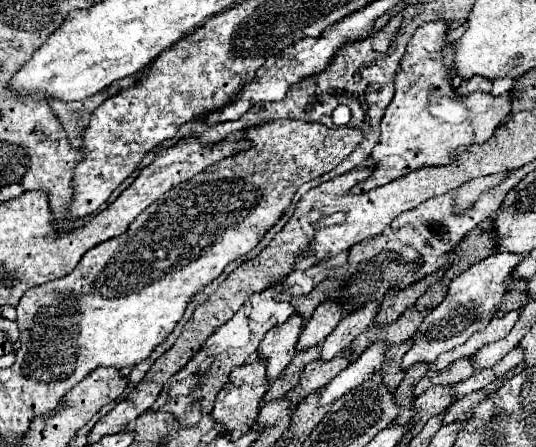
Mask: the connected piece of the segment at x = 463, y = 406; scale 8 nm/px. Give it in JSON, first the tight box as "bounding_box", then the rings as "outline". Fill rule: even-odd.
{"bounding_box":[443,380,503,424],"outline":[[[495,380],[493,384],[489,384],[487,388],[481,388],[481,390],[477,390],[477,392],[471,392],[471,394],[467,394],[467,396],[461,396],[461,398],[457,398],[445,412],[443,412],[443,424],[451,424],[451,422],[463,422],[467,416],[469,416],[469,412],[471,412],[471,408],[483,398],[483,396],[487,396],[487,394],[491,394],[491,392],[495,392],[497,388],[499,388],[499,384],[501,384],[503,380]]]}

